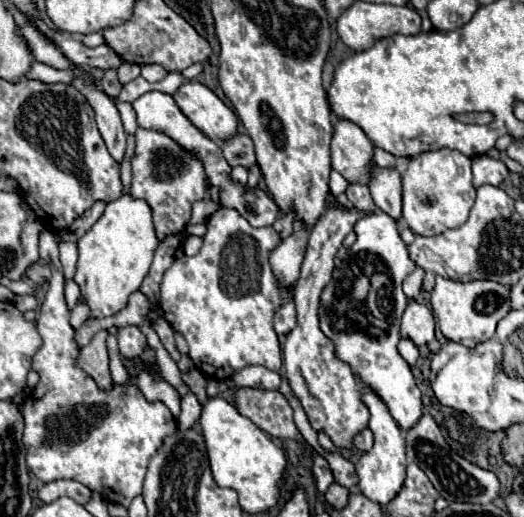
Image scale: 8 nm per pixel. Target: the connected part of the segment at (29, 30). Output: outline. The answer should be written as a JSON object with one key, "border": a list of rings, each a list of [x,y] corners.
{"border":[[[23,21],[23,23],[19,23],[19,31],[25,37],[25,41],[29,43],[29,47],[33,49],[33,55],[37,61],[47,63],[57,69],[71,67],[71,63],[65,61],[65,57],[61,57],[61,51],[51,41],[45,41],[45,37],[41,37],[41,33],[37,33],[37,29],[33,29],[33,25]]]}

